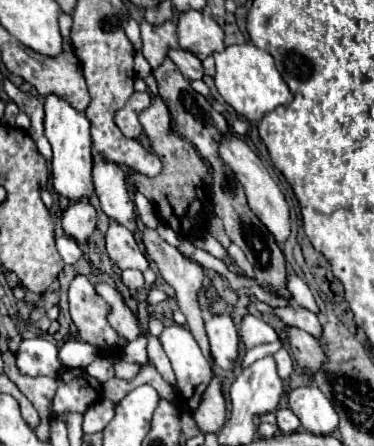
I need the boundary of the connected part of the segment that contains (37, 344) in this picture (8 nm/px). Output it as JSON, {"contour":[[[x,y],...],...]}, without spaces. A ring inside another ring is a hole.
{"contour":[[[42,336],[22,340],[16,352],[16,366],[20,374],[52,376],[58,378],[64,372],[64,366],[58,362],[58,348]]]}

